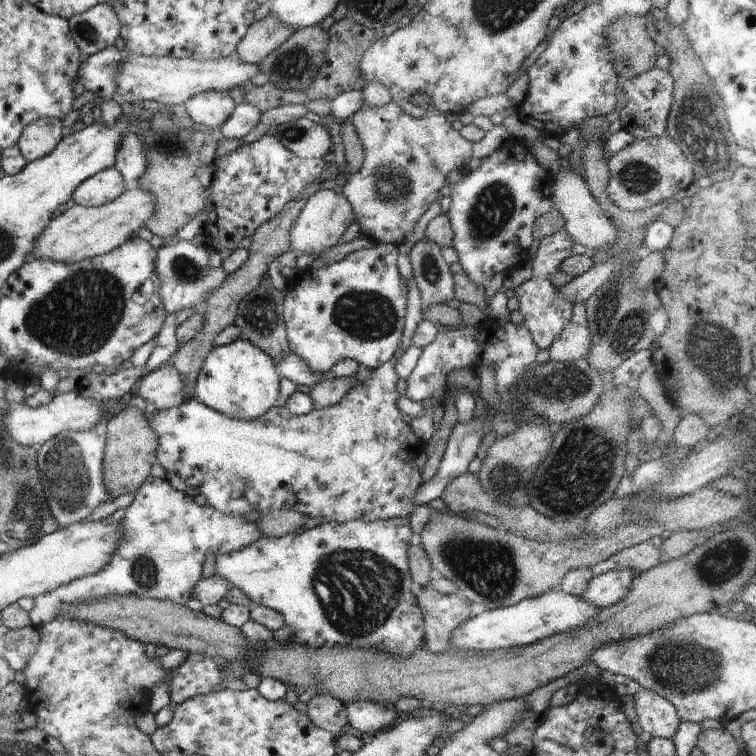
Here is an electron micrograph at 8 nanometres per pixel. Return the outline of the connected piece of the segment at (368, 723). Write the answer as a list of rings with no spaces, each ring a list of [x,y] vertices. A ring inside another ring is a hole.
[[[364,700],[346,703],[348,724],[352,724],[355,730],[362,730],[364,734],[370,734],[374,730],[378,732],[389,729],[399,720],[396,719],[396,716],[401,716],[401,714],[394,712],[394,706],[386,708],[382,704],[374,703],[376,702]]]

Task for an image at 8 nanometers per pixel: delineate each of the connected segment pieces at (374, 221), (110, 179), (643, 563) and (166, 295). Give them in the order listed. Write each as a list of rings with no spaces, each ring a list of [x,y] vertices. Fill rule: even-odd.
[[[394,101],[378,108],[364,103],[350,120],[362,141],[365,156],[356,175],[350,172],[345,175],[343,195],[352,205],[362,235],[398,247],[413,232],[420,216],[441,197],[439,191],[447,185],[446,176],[452,170],[466,170],[465,160],[472,157],[472,143],[462,137],[440,112],[432,112],[430,120],[418,119],[402,112]]]
[[[115,166],[102,170],[87,178],[73,192],[76,205],[97,207],[112,202],[126,192],[128,184]]]
[[[646,541],[633,547],[624,548],[593,566],[591,571],[593,576],[620,569],[641,573],[660,563],[660,558],[662,558],[662,554],[660,554],[658,547]]]
[[[177,239],[175,242],[162,245],[156,251],[156,272],[160,279],[158,298],[162,300],[162,306],[167,314],[180,312],[180,310],[184,310],[184,308],[194,308],[196,304],[203,306],[206,302],[206,296],[220,288],[220,286],[222,286],[222,282],[224,282],[227,277],[227,274],[222,270],[222,267],[212,268],[212,266],[210,266],[210,260],[208,260],[209,250],[205,246],[199,247],[195,246],[190,241]]]

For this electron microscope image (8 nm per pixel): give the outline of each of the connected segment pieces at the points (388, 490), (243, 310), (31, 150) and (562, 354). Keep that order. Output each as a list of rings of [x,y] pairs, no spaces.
[[[410,278],[407,287],[402,344],[386,364],[373,369],[372,376],[367,379],[361,379],[338,404],[312,409],[305,415],[293,415],[286,407],[276,406],[254,420],[238,420],[188,398],[180,406],[158,410],[147,420],[158,439],[157,463],[167,472],[180,476],[187,485],[198,488],[208,505],[228,516],[244,517],[256,510],[262,513],[267,510],[294,510],[309,517],[311,524],[320,525],[332,521],[374,522],[396,517],[409,518],[416,510],[414,496],[422,483],[421,470],[415,460],[426,444],[416,438],[414,430],[403,420],[403,414],[396,406],[399,376],[394,370],[394,360],[410,346],[410,334],[416,332],[418,322],[423,319],[422,296],[416,280]]]
[[[262,282],[250,291],[237,306],[237,315],[234,325],[238,326],[242,332],[242,338],[256,345],[263,350],[272,360],[277,363],[284,360],[291,353],[287,340],[287,330],[283,319],[283,302],[286,291],[279,291],[273,286],[266,286]]]
[[[40,119],[28,124],[18,138],[18,148],[26,162],[48,156],[66,133],[58,119]]]
[[[585,303],[573,305],[570,322],[564,326],[560,336],[548,348],[552,361],[573,363],[580,358],[587,359],[590,352],[592,335],[587,321]]]

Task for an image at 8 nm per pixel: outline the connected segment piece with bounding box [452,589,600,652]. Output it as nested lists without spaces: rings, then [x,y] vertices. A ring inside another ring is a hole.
[[[560,589],[550,590],[509,607],[486,609],[481,614],[466,620],[452,632],[452,644],[455,649],[476,652],[526,646],[552,635],[575,632],[581,629],[582,625],[589,625],[597,612],[600,612],[600,608],[592,606],[584,598],[572,596]]]

